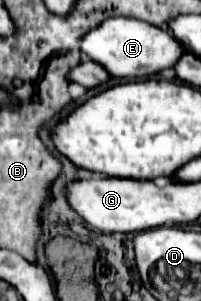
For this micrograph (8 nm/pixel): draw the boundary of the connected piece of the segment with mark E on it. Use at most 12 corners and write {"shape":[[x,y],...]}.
{"shape":[[136,18],[92,28],[82,52],[112,76],[174,68],[184,48]]}

